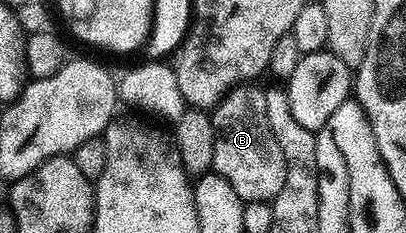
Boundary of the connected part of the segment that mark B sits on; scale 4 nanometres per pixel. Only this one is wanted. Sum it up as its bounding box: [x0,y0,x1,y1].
[212,81,284,203]

